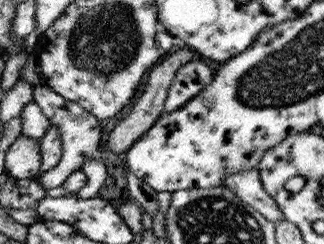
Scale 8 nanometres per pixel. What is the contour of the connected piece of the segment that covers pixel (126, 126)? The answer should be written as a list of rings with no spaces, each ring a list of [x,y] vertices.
[[[191,48],[176,49],[174,53],[165,57],[165,59],[155,69],[151,70],[150,76],[147,79],[147,87],[142,92],[143,95],[137,98],[137,103],[131,112],[121,120],[107,137],[107,149],[113,153],[127,153],[128,149],[139,139],[142,135],[158,121],[164,111],[164,103],[168,95],[168,90],[172,84],[173,78],[180,67],[189,63],[195,57],[195,50]]]

